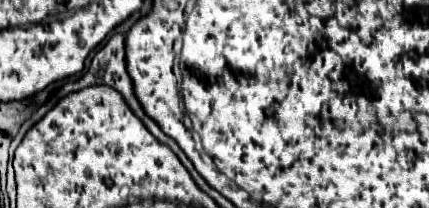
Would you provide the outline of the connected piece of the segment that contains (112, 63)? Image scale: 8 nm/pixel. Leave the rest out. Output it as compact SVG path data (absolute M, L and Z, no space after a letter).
M114 34L106 42L106 46L96 52L96 56L92 58L90 70L78 80L78 84L80 84L80 88L94 86L94 84L106 84L122 94L122 98L126 100L126 104L138 118L144 116L144 110L140 108L140 104L136 104L134 92L132 92L132 80L126 72L124 36L122 34Z

